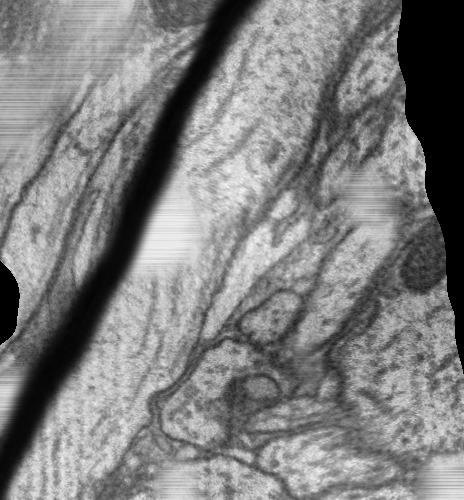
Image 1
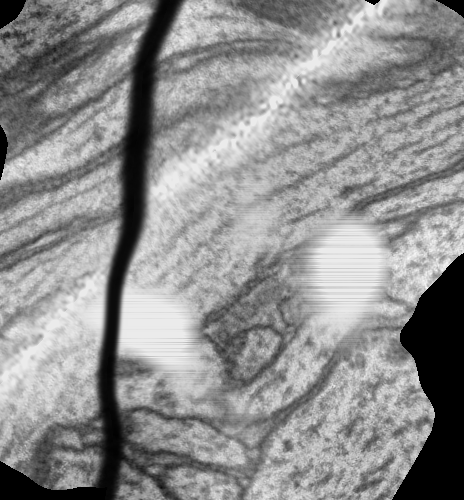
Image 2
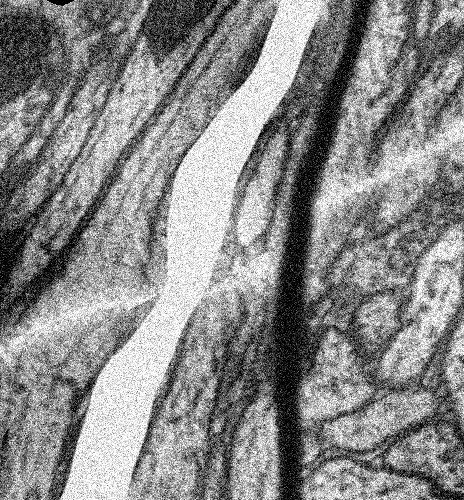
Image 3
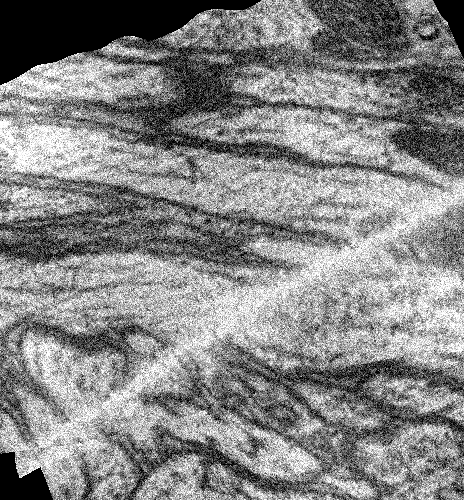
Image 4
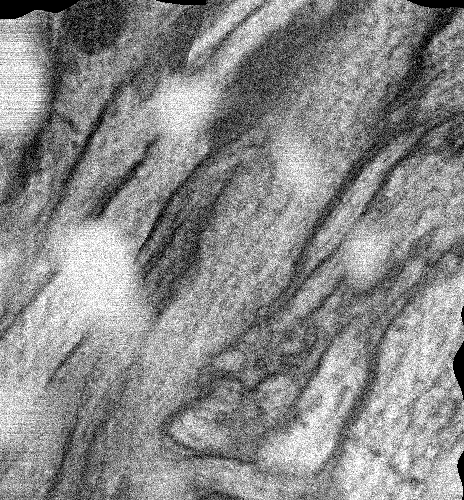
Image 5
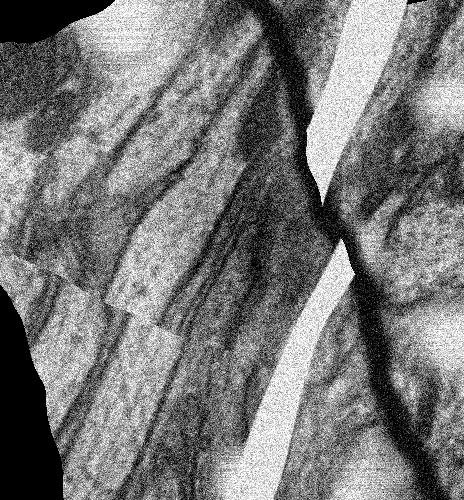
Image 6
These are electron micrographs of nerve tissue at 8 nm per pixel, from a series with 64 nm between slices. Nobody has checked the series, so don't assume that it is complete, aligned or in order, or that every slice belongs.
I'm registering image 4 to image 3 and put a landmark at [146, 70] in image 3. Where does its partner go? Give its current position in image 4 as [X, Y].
[365, 135]

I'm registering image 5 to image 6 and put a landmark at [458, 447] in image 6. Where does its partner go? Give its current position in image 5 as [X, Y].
[378, 437]

